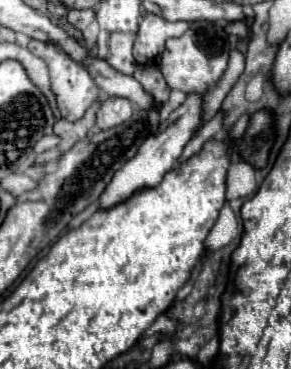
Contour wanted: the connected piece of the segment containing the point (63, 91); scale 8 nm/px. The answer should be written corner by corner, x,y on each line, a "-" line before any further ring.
31,40
29,42
29,50
43,58
49,66
49,78
51,78
51,92
55,94
57,100
57,108
61,112
61,116
67,122
77,122
79,118
83,118
83,114
87,112
87,108
93,104
93,78
87,70
87,66
83,66
81,62
73,60
67,52
63,52
57,44
53,42
41,42
41,40

